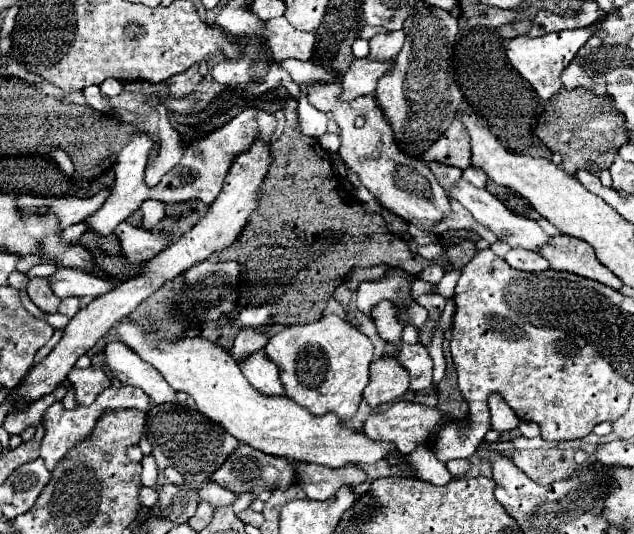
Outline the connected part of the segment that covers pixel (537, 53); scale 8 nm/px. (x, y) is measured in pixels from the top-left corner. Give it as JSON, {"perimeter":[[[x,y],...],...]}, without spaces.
{"perimeter":[[[599,16],[599,20],[595,24],[591,24],[591,26],[587,26],[587,28],[553,32],[553,34],[545,34],[545,36],[539,36],[539,38],[515,36],[515,38],[507,40],[507,44],[505,44],[507,58],[509,58],[511,66],[535,88],[539,98],[551,100],[561,90],[561,80],[559,80],[561,70],[571,62],[571,58],[577,54],[577,50],[599,30],[599,24],[603,20],[605,20],[605,16]]]}

